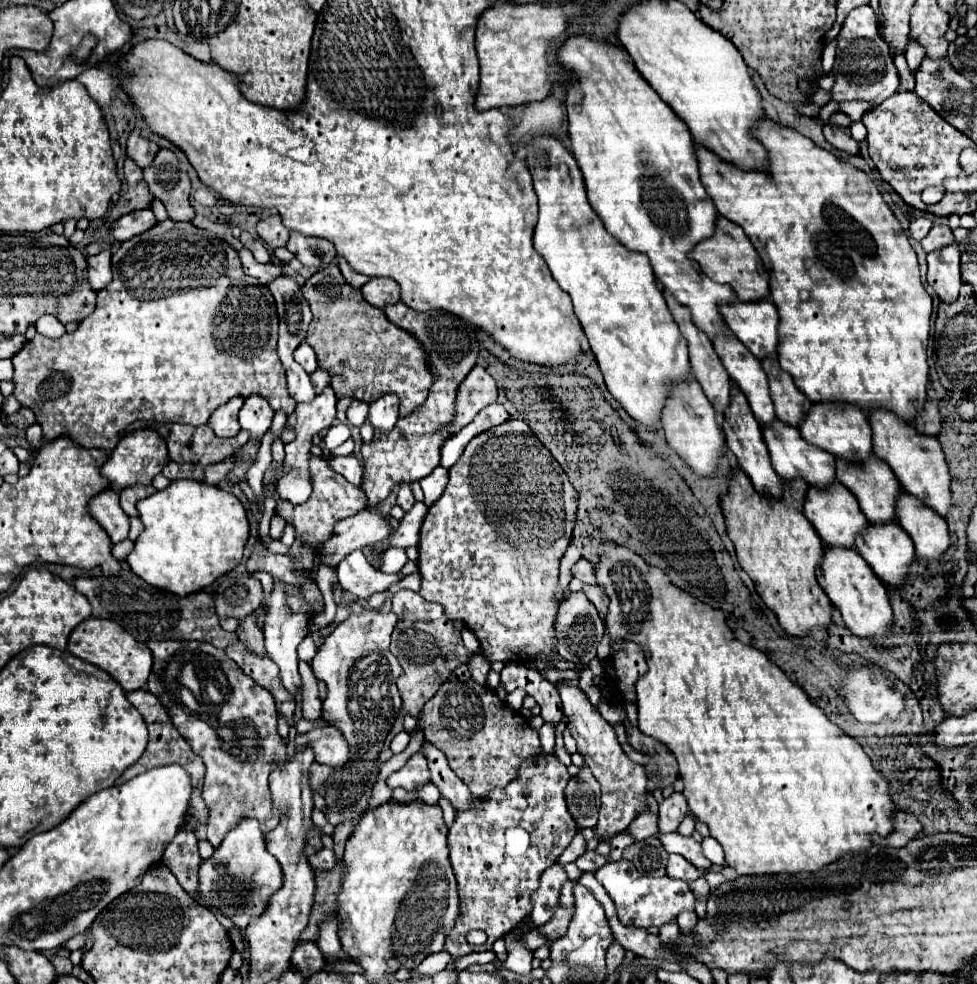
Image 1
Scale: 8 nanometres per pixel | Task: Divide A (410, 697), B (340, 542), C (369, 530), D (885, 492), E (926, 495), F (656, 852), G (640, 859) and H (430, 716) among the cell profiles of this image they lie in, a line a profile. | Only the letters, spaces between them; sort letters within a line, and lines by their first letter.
A
B C
D
E
F G
H

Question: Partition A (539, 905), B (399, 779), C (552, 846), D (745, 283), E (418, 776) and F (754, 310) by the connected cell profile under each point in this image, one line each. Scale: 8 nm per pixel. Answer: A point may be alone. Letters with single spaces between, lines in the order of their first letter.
A
B E
C
D
F

